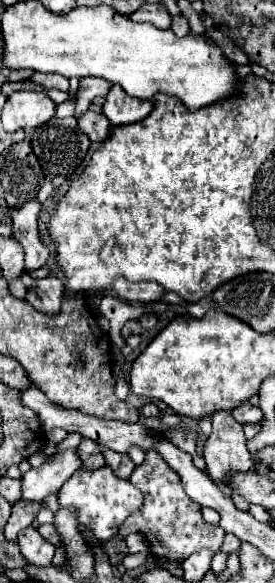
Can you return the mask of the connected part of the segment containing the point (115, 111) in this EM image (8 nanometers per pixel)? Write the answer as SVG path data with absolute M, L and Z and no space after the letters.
M112 86L106 104L102 106L104 116L112 122L112 126L124 126L124 124L134 124L144 120L154 108L152 100L134 100L122 92L122 88Z

